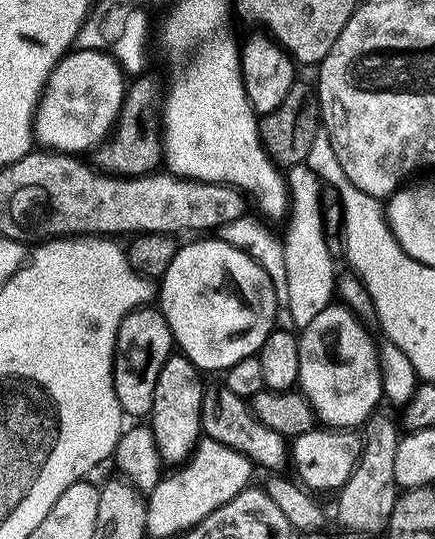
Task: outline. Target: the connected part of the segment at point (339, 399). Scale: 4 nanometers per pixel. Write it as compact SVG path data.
M333 306L322 310L310 326L306 326L299 333L300 357L302 370L300 371L299 391L304 393L312 409L316 411L317 421L332 430L360 430L378 412L380 403L385 403L383 388L383 370L376 372L360 372L360 336L370 330L363 319L356 316L349 308Z

